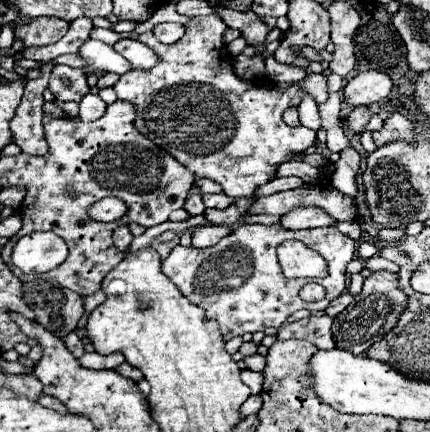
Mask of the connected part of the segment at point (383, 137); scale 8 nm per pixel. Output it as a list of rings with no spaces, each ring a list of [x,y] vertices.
[[[392,112],[384,120],[384,126],[372,132],[372,140],[376,146],[384,146],[392,140],[412,140],[412,124],[400,112]]]

